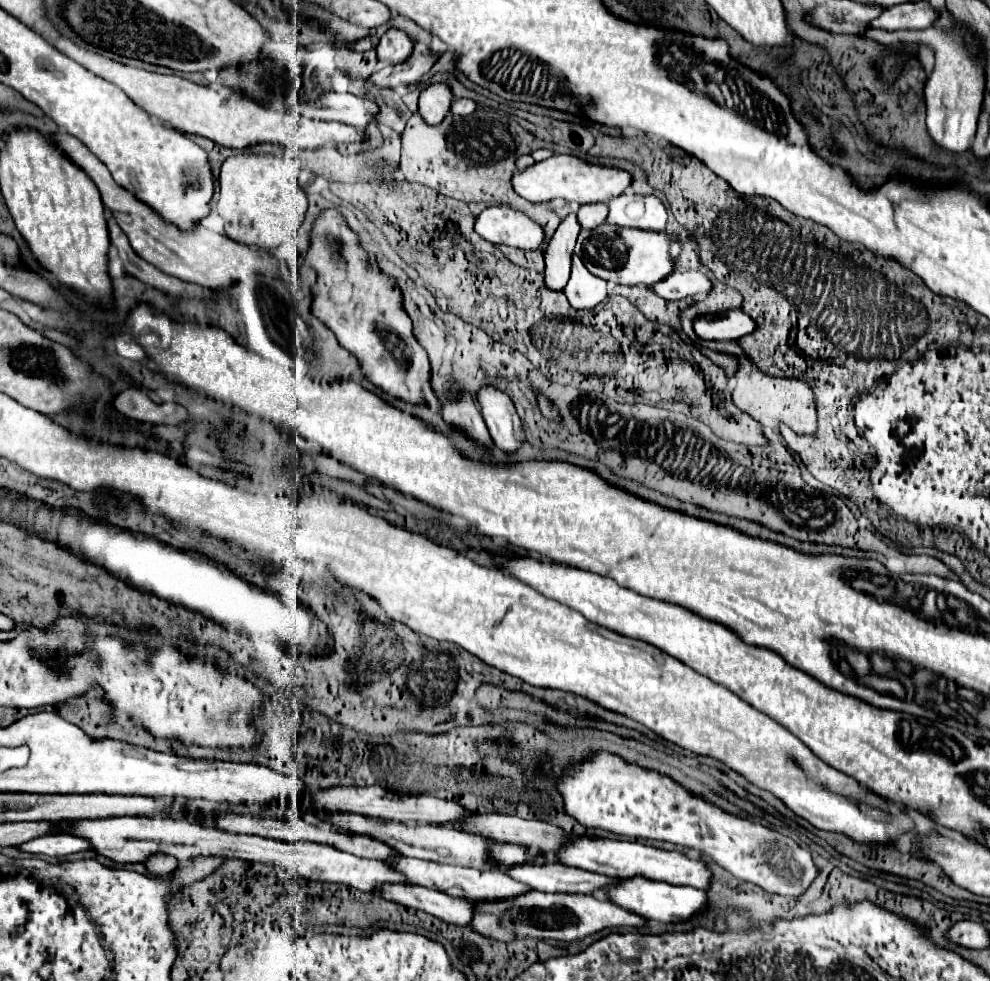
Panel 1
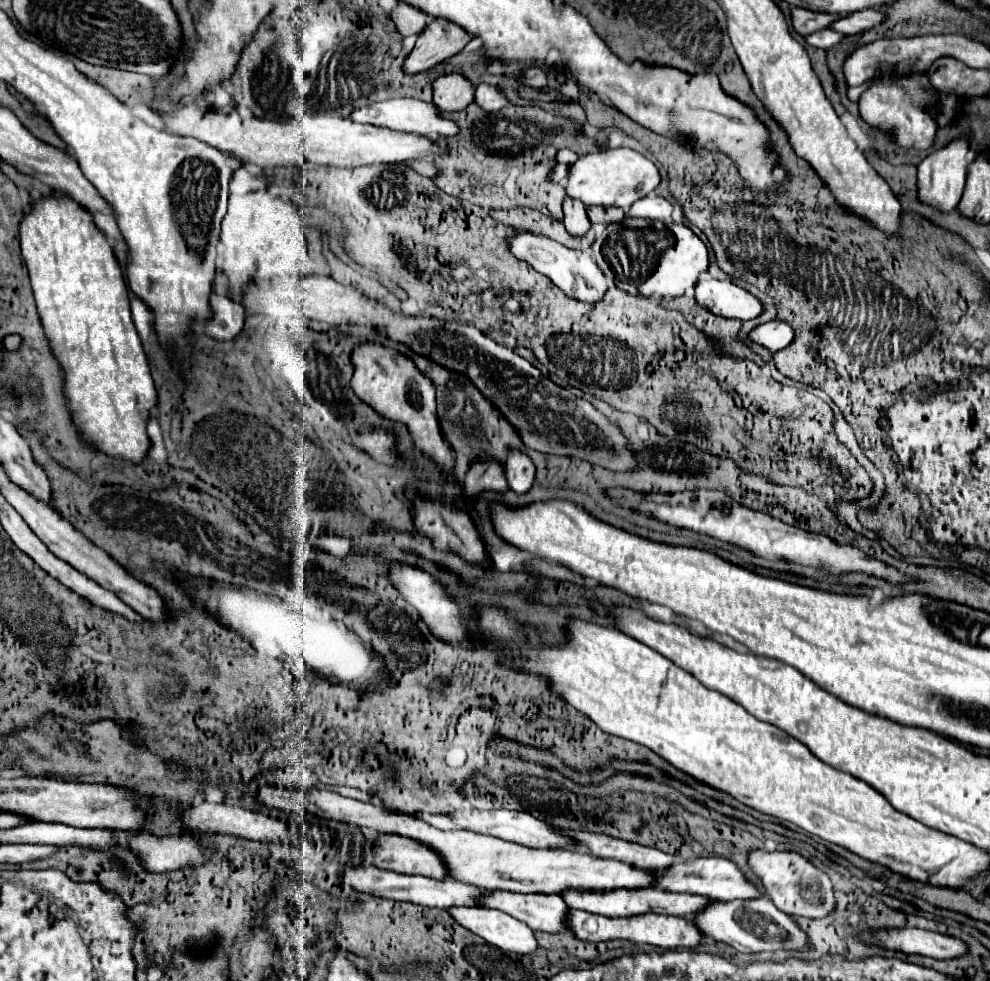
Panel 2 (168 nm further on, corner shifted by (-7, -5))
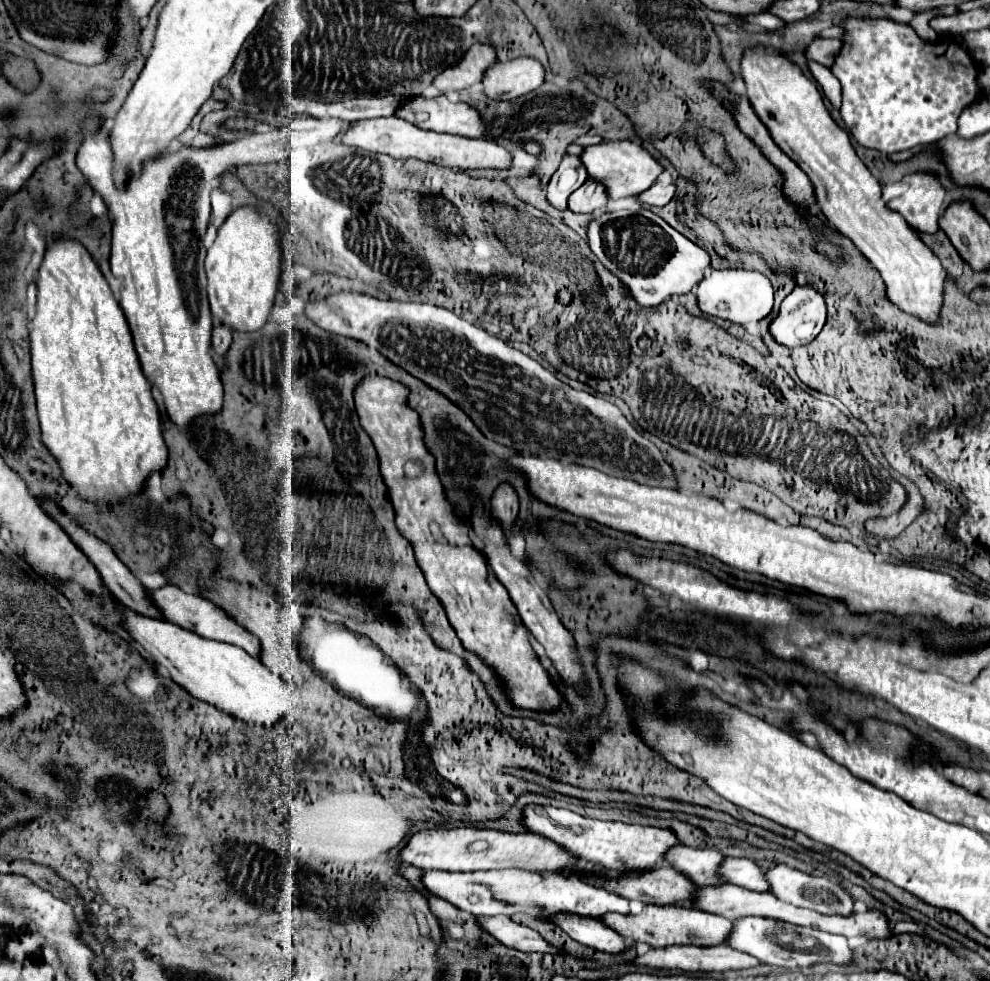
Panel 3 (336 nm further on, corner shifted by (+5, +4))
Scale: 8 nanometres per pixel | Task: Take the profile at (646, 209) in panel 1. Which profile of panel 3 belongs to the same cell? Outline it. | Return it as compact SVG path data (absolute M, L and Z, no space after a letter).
M653 183L647 191L639 193L639 197L635 197L641 205L657 205L657 207L663 207L667 205L675 195L675 185L669 183L669 185L663 185L663 183Z

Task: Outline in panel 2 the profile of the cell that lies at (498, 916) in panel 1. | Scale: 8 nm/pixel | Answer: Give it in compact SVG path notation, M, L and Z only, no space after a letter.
M569 910L569 926L573 934L579 940L631 940L637 944L651 944L659 946L663 950L675 950L675 948L695 948L701 944L701 930L687 918L681 916L665 916L665 914L643 914L643 916L631 916L631 918L605 918L595 916L589 912Z

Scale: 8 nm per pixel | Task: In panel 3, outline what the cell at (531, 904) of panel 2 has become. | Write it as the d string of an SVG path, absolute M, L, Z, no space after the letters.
M559 911L553 915L545 915L543 921L549 921L563 929L571 939L575 939L581 945L607 951L607 953L619 953L625 949L625 941L621 935L605 927L599 919L573 915L569 911Z

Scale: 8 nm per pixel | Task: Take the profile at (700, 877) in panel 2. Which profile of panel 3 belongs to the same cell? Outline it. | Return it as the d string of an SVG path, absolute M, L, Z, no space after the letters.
M723 857L717 867L717 875L727 883L745 887L749 891L767 891L767 881L763 879L763 869L745 857Z

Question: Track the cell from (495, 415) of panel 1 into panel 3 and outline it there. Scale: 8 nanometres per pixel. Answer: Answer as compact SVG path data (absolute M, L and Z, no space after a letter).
M501 483L491 497L491 513L503 527L511 527L519 513L519 497L511 483Z

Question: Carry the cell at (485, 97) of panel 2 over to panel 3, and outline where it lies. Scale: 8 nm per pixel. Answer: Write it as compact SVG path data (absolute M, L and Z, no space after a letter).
M517 57L507 63L495 63L483 73L483 93L495 101L517 99L543 85L545 69L533 57Z

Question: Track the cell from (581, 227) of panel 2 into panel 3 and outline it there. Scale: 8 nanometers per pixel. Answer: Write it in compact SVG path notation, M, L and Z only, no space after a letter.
M565 155L559 169L553 173L551 181L545 187L547 201L557 209L567 209L569 195L583 185L587 179L587 171L583 171L583 165L579 163L579 157Z

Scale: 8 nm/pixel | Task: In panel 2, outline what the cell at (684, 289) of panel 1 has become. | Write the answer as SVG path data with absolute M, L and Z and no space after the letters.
M707 272L701 274L695 286L695 298L699 306L715 316L735 318L741 322L753 320L765 312L765 306L757 296L735 286L731 280L715 280Z

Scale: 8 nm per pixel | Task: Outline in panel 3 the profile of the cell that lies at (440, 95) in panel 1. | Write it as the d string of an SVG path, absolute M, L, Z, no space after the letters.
M473 45L457 65L445 67L433 81L443 95L461 93L479 83L485 67L495 63L495 49L489 45Z

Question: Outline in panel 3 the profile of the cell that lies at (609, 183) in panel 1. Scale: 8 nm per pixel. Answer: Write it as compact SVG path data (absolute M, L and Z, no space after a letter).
M603 141L599 145L589 145L583 149L579 159L587 169L589 179L599 181L605 187L609 199L639 195L641 191L651 187L655 177L663 171L663 167L641 145L633 141Z

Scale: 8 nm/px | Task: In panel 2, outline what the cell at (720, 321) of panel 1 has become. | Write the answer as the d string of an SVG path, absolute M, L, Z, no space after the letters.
M775 320L775 322L767 322L767 324L757 326L751 332L751 340L763 344L771 352L779 352L795 342L795 330L787 322Z

